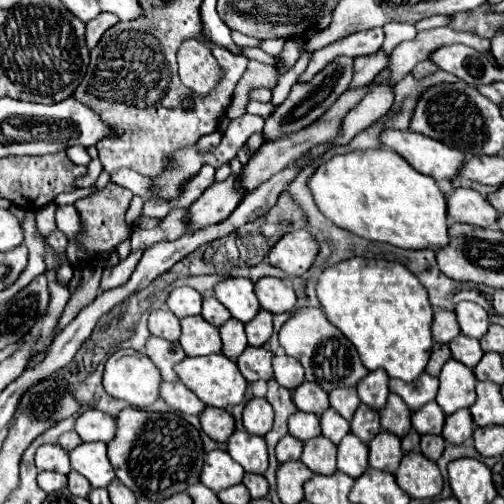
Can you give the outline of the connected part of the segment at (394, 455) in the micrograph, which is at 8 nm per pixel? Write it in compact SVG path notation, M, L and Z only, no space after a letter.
M380 431L370 443L368 443L368 463L374 469L382 469L388 473L394 473L400 465L400 459L404 455L400 447L400 439L388 431Z

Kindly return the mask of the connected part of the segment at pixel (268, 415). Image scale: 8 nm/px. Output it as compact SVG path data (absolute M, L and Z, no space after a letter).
M252 397L242 411L242 419L248 433L262 437L272 429L272 419L274 419L272 405L266 399Z

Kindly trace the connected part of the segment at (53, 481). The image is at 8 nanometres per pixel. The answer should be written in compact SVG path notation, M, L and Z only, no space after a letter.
M40 471L36 481L38 481L38 487L44 489L46 493L54 493L54 491L60 491L66 487L66 475L62 475L62 473Z

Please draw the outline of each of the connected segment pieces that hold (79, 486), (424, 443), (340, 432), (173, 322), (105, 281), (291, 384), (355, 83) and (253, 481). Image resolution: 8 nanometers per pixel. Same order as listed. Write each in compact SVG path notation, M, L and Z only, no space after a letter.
M70 471L70 473L68 473L68 489L70 489L74 495L78 495L78 497L86 497L92 487L90 487L90 483L88 483L80 473Z
M422 435L420 437L420 451L432 459L432 461L438 461L442 451L444 451L444 439L440 435Z
M326 409L320 415L320 427L322 427L322 435L328 437L332 443L340 443L340 439L350 433L350 423L332 409Z
M170 309L150 311L148 329L152 335L162 337L166 341L178 341L178 337L180 337L180 321Z
M132 251L126 259L122 259L116 267L106 267L104 269L104 275L102 275L102 283L100 283L100 289L106 291L106 289L112 289L112 287L118 287L118 285L124 285L130 275L134 273L138 261L142 257L142 251Z
M274 355L272 369L274 369L274 379L290 391L304 381L304 369L300 367L300 361L294 357Z
M378 51L376 55L368 55L368 57L360 57L354 59L354 77L350 81L350 89L358 89L358 87L366 87L368 83L372 83L372 79L388 65L388 57Z
M244 473L242 483L248 487L252 499L260 499L268 495L268 481L262 475L254 475L254 473Z

